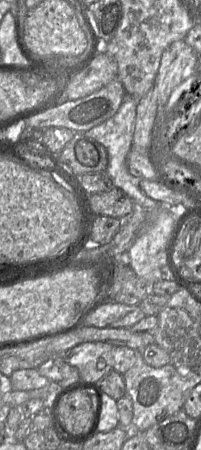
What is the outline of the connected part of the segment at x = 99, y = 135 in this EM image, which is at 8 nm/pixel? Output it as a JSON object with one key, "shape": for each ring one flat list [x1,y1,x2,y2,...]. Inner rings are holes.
{"shape":[[126,94,122,105,112,118,91,128,90,130,84,132,84,134,87,137,97,141,106,149,108,155,108,165,105,171,112,180,114,187,129,196,135,203,137,210,155,210,160,208,162,205,158,201,151,199,143,193,139,187,139,182,141,179,131,175,127,168,127,156,131,151,133,142,136,107,137,100,131,96,127,96]]}

